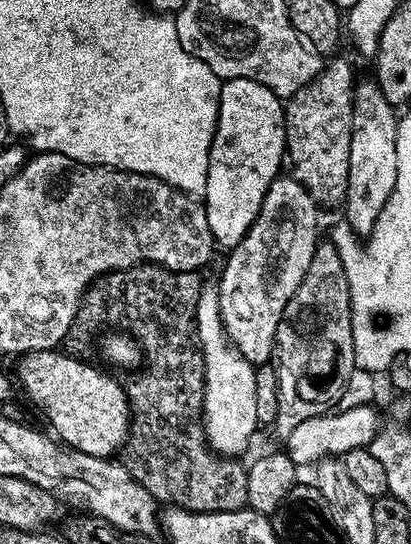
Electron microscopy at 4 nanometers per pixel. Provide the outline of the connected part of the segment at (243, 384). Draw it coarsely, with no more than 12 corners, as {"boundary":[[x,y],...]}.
{"boundary":[[206,358],[203,429],[243,455],[259,425],[256,366]]}

